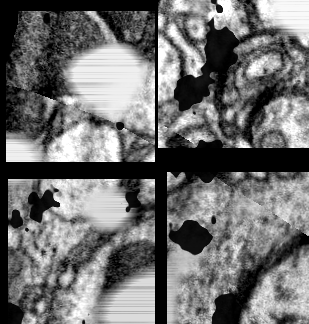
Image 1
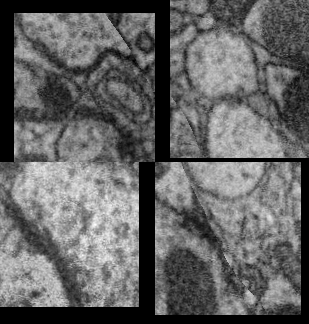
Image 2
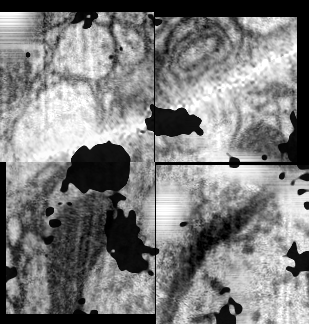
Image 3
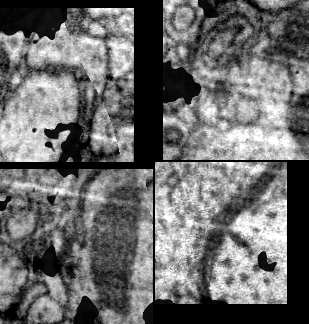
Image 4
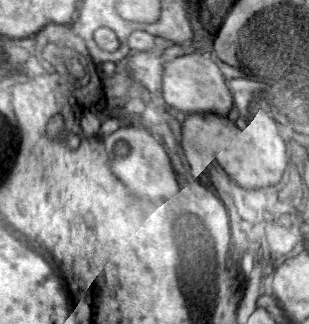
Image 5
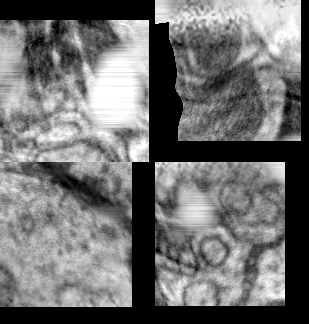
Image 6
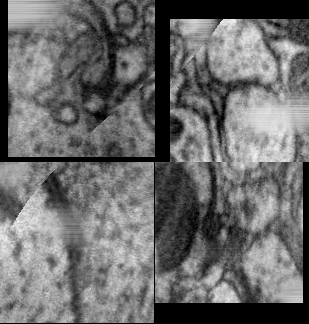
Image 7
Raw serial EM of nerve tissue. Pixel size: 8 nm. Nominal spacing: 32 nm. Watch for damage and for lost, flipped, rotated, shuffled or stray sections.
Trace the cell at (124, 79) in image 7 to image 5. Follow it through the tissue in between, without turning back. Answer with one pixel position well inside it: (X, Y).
(116, 85)

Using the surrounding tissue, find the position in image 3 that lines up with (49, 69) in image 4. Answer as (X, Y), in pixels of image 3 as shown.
(68, 80)

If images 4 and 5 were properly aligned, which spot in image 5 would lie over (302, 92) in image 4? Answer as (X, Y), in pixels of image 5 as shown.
(4, 112)

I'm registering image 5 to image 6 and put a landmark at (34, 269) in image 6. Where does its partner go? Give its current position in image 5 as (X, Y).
(88, 173)

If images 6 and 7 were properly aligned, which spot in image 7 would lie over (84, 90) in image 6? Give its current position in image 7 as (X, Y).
(213, 193)

